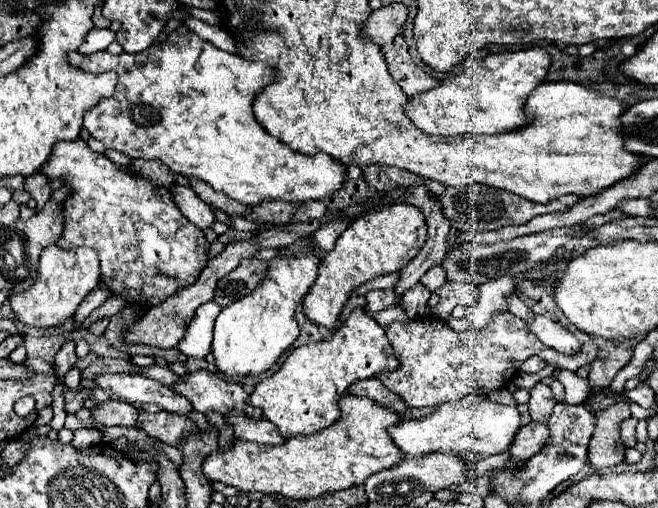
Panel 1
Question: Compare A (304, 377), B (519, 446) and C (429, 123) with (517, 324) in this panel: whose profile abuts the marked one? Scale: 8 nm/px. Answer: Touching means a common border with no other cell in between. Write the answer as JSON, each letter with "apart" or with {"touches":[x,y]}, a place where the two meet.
{"A":{"touches":[393,354]},"B":"apart","C":"apart"}

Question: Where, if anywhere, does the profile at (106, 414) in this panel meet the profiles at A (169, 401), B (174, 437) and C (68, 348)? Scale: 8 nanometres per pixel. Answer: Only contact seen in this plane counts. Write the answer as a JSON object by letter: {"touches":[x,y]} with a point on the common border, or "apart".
{"A":{"touches":[124,402]},"B":{"touches":[138,417]},"C":"apart"}

